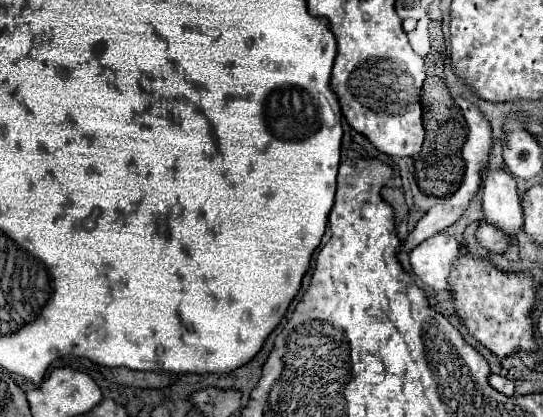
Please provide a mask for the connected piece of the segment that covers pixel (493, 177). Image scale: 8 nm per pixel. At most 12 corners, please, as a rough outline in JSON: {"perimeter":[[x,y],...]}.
{"perimeter":[[489,167],[483,181],[485,219],[517,235],[523,211],[513,175]]}

